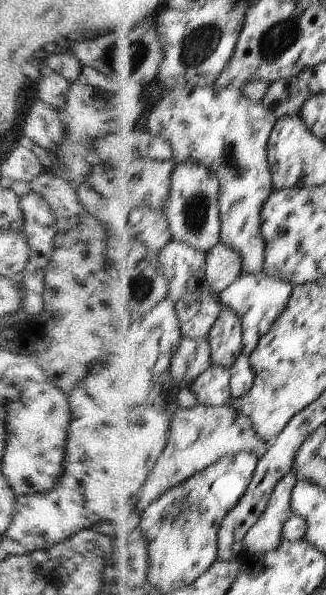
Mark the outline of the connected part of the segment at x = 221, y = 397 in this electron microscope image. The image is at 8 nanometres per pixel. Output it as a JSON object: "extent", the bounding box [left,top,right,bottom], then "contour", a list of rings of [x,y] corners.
{"extent":[192,363,232,406],"contour":[[[213,363],[212,367],[194,383],[192,388],[198,394],[200,404],[223,406],[232,401],[231,379],[230,369]]]}

